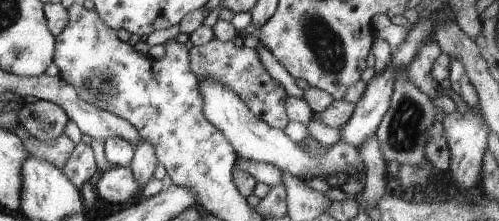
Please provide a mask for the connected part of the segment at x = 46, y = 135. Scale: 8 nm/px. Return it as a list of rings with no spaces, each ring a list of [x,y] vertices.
[[[36,101],[24,103],[18,110],[19,126],[38,141],[52,141],[64,133],[70,118],[55,103]]]

